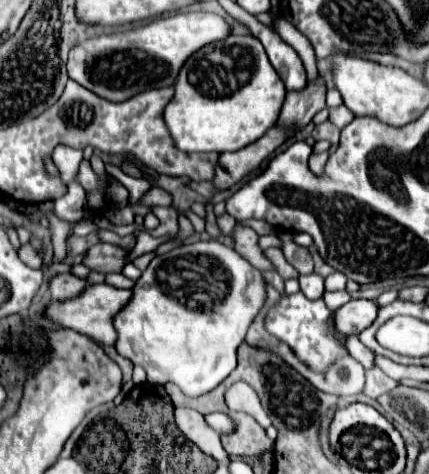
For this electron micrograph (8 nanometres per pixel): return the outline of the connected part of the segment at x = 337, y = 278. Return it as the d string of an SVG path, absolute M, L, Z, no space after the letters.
M334 271L332 274L325 278L325 290L344 290L346 288L346 283L346 276L343 273L340 273L339 271Z

